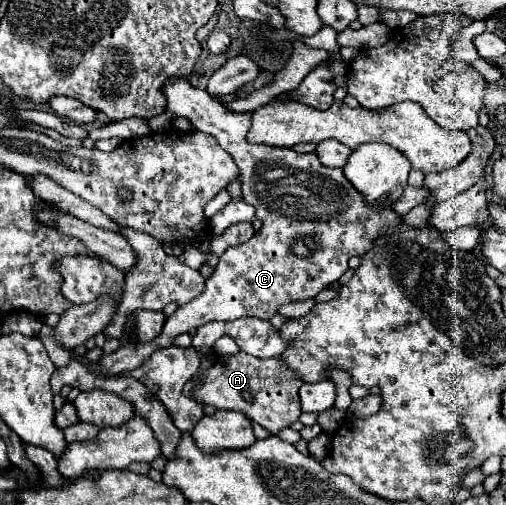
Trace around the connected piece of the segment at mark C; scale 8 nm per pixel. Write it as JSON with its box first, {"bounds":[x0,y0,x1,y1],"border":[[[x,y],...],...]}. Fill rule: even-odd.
{"bounds":[87,78,401,378],"border":[[[173,78],[173,82],[165,82],[165,98],[167,98],[167,110],[163,114],[159,114],[148,121],[149,128],[153,132],[161,132],[168,130],[171,124],[171,118],[177,116],[185,116],[191,120],[191,124],[217,138],[219,146],[225,148],[233,160],[237,162],[239,170],[241,170],[241,186],[243,186],[243,198],[245,202],[249,202],[251,206],[255,206],[257,210],[257,218],[263,222],[263,228],[259,232],[255,232],[255,236],[249,242],[243,242],[241,246],[233,246],[229,248],[221,258],[219,264],[215,268],[215,272],[211,274],[211,278],[207,278],[205,282],[205,292],[195,298],[193,302],[187,302],[185,306],[179,306],[177,312],[165,320],[163,332],[149,344],[121,344],[115,352],[111,354],[103,354],[95,364],[87,366],[89,372],[109,378],[109,376],[117,376],[121,372],[129,372],[137,366],[143,366],[143,362],[157,350],[157,348],[167,348],[173,338],[177,334],[189,332],[197,326],[215,322],[215,320],[237,320],[243,316],[255,316],[261,320],[269,320],[271,316],[277,314],[281,304],[289,304],[289,302],[299,302],[299,300],[307,300],[307,298],[315,298],[323,288],[327,288],[331,282],[337,282],[345,272],[347,272],[347,262],[351,256],[363,256],[371,246],[373,246],[373,238],[377,238],[379,234],[385,234],[389,226],[395,226],[397,222],[401,222],[401,216],[387,206],[385,210],[379,210],[377,206],[365,206],[363,196],[349,186],[347,178],[343,176],[341,168],[327,168],[323,166],[315,154],[297,154],[291,148],[275,148],[275,146],[253,146],[245,140],[245,132],[251,126],[251,114],[235,114],[225,110],[225,106],[215,100],[199,88],[193,88],[189,84],[189,78]],[[307,234],[315,234],[319,240],[319,248],[313,250],[311,258],[299,258],[291,252],[291,240],[303,240]]]}

